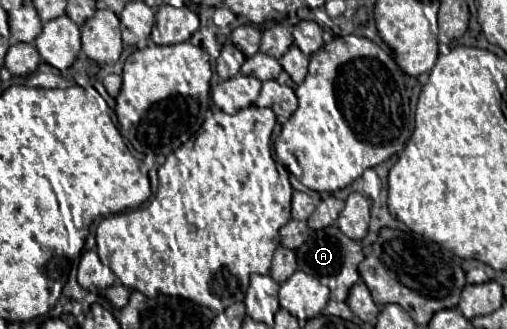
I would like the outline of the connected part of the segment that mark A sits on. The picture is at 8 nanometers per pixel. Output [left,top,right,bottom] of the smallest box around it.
[296,225,364,301]

